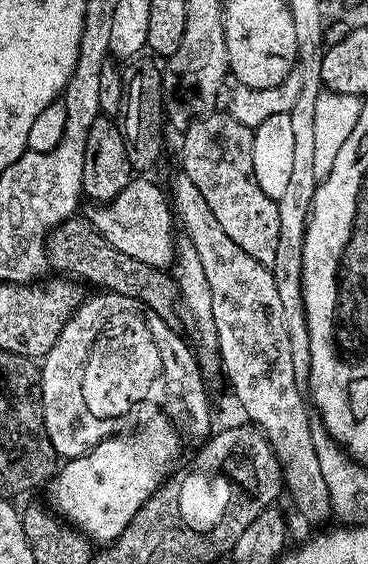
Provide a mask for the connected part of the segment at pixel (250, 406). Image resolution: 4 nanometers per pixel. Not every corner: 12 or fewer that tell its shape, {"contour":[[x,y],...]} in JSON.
{"contour":[[177,174],[222,376],[272,443],[292,504],[333,515],[271,267]]}

